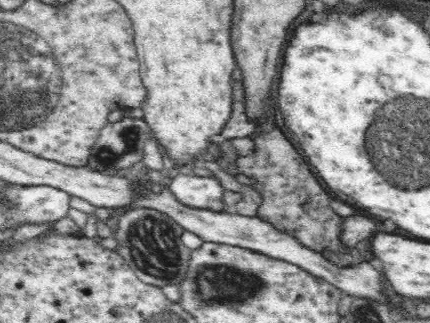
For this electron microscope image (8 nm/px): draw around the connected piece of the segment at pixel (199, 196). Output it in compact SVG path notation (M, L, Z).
M176 176L168 189L175 199L192 209L210 209L220 213L235 211L225 203L226 189L215 178L200 176Z

